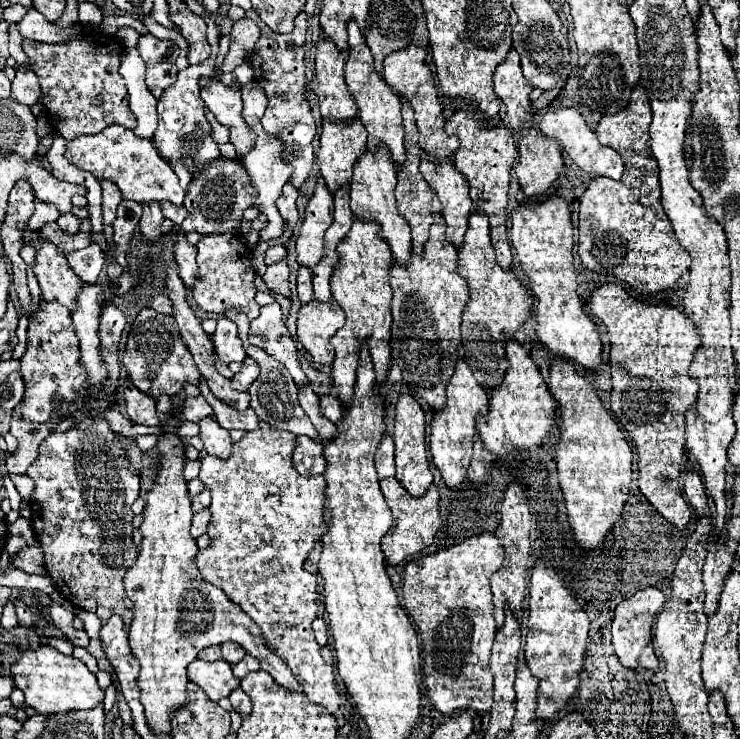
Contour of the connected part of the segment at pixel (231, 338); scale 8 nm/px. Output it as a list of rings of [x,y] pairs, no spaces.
[[[221,317],[217,321],[217,329],[215,333],[211,335],[213,339],[213,345],[215,345],[215,351],[217,351],[217,359],[225,365],[233,363],[233,361],[243,361],[247,355],[245,355],[245,349],[241,345],[241,339],[237,335],[237,325],[227,319],[227,317]]]

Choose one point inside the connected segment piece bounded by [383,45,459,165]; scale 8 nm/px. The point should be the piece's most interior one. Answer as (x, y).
(406, 72)

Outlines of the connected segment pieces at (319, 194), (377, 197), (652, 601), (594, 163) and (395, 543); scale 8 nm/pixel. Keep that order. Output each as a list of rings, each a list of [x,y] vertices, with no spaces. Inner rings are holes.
[[[319,177],[295,243],[297,263],[307,267],[309,271],[313,271],[323,257],[323,235],[327,227],[333,223],[331,219],[333,219],[333,195],[327,191],[325,181]]]
[[[379,149],[377,153],[363,153],[353,169],[353,179],[351,179],[351,211],[357,219],[363,221],[377,221],[381,225],[379,229],[379,237],[387,241],[387,245],[391,247],[393,259],[397,265],[407,267],[409,259],[411,259],[411,229],[407,225],[407,221],[397,213],[395,207],[395,197],[393,197],[393,189],[395,189],[395,167],[391,163],[389,153],[385,153],[385,149]]]
[[[647,587],[643,591],[637,591],[631,599],[625,599],[617,605],[617,611],[611,623],[611,635],[613,635],[615,653],[625,667],[657,667],[659,661],[651,645],[651,625],[655,615],[661,611],[663,601],[665,601],[663,591],[655,587]]]
[[[549,109],[541,123],[539,123],[539,129],[545,137],[549,139],[555,139],[565,151],[567,155],[585,171],[589,173],[591,177],[597,177],[597,175],[605,175],[605,177],[611,177],[611,179],[621,179],[623,175],[623,159],[619,157],[619,153],[611,147],[603,147],[595,133],[587,127],[585,119],[581,117],[579,111],[575,109]]]
[[[395,477],[381,479],[381,491],[387,499],[387,505],[393,513],[393,525],[381,539],[381,549],[385,553],[387,565],[399,565],[403,561],[413,559],[423,549],[427,549],[433,543],[435,533],[441,527],[441,515],[439,515],[439,491],[435,485],[429,487],[429,491],[423,497],[409,495]]]

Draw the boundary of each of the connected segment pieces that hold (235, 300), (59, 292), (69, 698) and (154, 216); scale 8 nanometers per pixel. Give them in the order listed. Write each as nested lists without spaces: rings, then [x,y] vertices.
[[[217,233],[217,235],[203,235],[197,243],[197,263],[199,263],[199,275],[195,279],[193,297],[197,305],[215,315],[223,315],[229,309],[245,313],[249,319],[259,317],[261,307],[255,301],[255,271],[251,267],[251,249],[241,241],[239,233]]]
[[[29,227],[23,229],[23,245],[31,245],[35,249],[31,269],[39,281],[43,299],[55,299],[67,309],[73,309],[73,297],[77,295],[77,285],[81,285],[81,279],[69,267],[65,253],[41,237],[39,231],[31,231]]]
[[[41,645],[35,651],[25,651],[23,657],[11,667],[11,677],[15,685],[25,693],[25,703],[43,715],[93,709],[105,699],[105,691],[99,687],[95,675],[83,661],[71,655],[63,655],[49,645]]]
[[[157,201],[143,203],[143,215],[139,221],[141,237],[147,241],[157,241],[161,237],[161,221],[163,221],[163,213],[159,209],[159,203]]]

